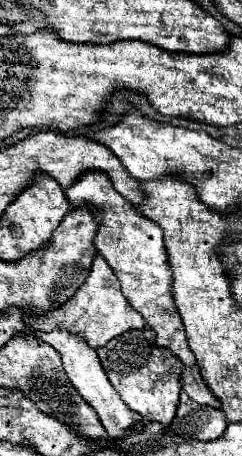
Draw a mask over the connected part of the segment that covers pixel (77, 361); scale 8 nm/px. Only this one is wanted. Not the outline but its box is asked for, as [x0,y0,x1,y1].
[36,330,142,440]

